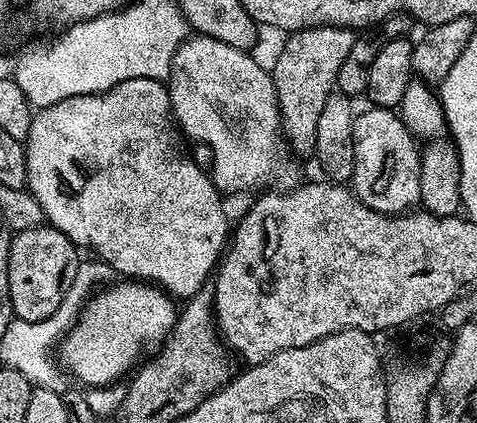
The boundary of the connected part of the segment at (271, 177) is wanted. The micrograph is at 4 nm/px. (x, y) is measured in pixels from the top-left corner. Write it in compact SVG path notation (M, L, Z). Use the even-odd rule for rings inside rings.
M194 34L178 47L170 63L170 111L189 139L210 147L212 179L223 194L253 188L289 190L300 180L282 135L273 75L252 57L216 38Z

